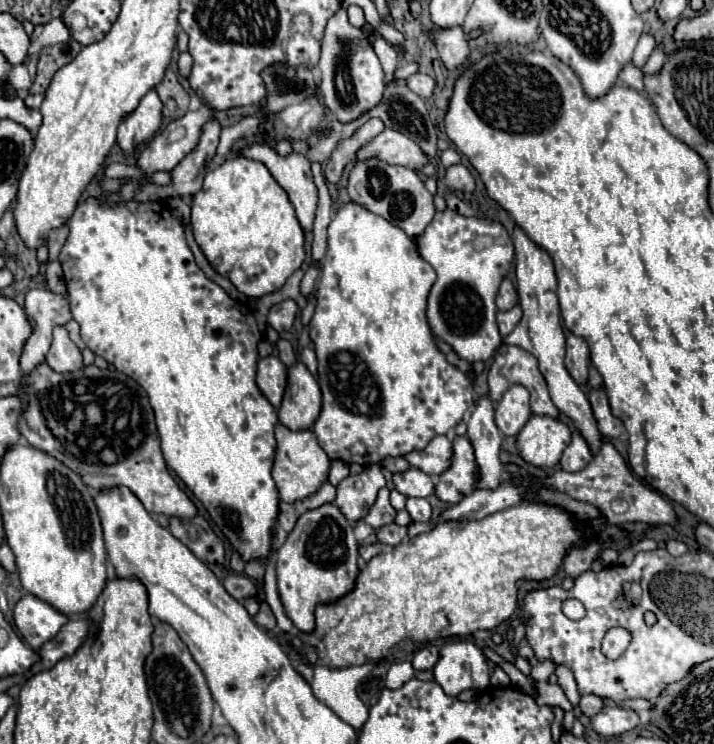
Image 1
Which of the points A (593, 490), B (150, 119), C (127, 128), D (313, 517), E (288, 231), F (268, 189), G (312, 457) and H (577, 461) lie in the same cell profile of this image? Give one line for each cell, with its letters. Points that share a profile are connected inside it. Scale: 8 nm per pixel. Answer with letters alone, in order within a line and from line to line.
A
B C
D
E F
G
H

